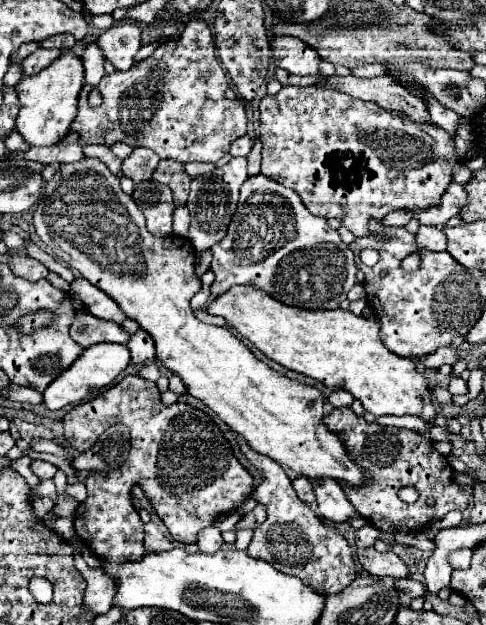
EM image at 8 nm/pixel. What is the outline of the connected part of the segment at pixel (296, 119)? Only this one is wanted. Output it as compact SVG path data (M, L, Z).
M284 86L278 94L266 94L260 104L260 142L262 142L262 174L292 188L304 202L304 206L322 218L340 218L342 216L342 224L354 234L354 236L364 236L368 230L368 222L370 218L382 220L388 212L394 210L424 210L424 208L432 208L440 202L440 196L446 192L448 184L452 182L452 168L458 164L456 154L454 154L454 138L444 132L442 128L434 126L434 124L416 124L412 122L408 116L400 114L400 112L388 112L382 110L378 104L374 102L364 102L364 100L356 100L354 96L344 96L342 92L332 92L332 90L324 90L320 86L308 86L308 88L300 88L300 86Z

